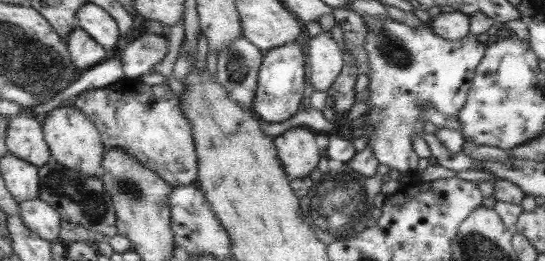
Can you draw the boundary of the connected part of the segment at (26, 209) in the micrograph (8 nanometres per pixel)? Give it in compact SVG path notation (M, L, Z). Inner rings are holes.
M33 199L20 203L22 217L25 223L39 233L41 237L52 242L62 241L63 216L48 201Z

